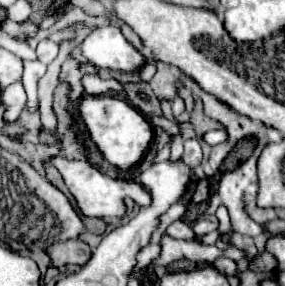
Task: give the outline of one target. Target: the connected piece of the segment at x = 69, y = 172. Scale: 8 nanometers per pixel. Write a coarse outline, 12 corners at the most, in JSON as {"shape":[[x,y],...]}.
{"shape":[[52,157],[84,216],[122,218],[124,198],[108,198],[90,162]]}

